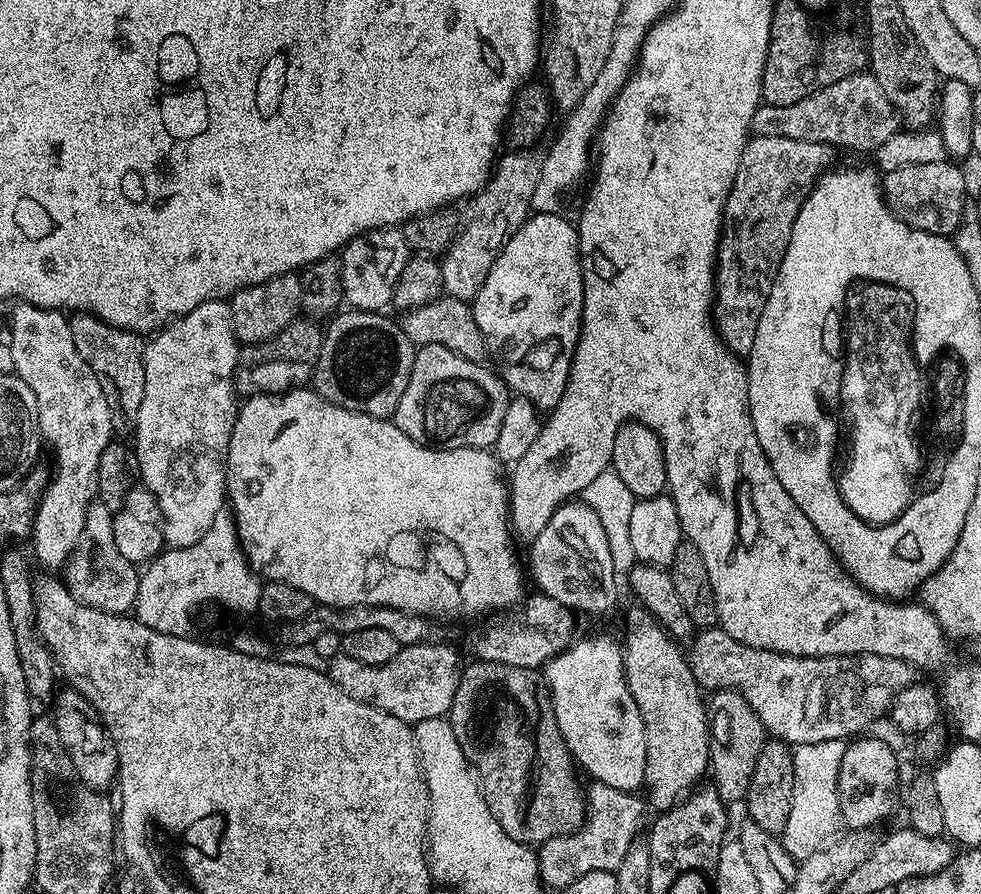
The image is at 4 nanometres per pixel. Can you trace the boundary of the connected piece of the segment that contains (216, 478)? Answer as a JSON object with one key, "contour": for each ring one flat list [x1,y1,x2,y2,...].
{"contour":[[227,299,207,300,202,302,202,306,194,306,194,310,185,316,167,321,145,343,146,390,142,390,142,402,134,417,134,447,143,487,153,492,161,506,164,544,169,549,193,546,213,525,220,508,225,507,228,447,238,411,236,367,240,361,241,347,234,330,232,305]]}

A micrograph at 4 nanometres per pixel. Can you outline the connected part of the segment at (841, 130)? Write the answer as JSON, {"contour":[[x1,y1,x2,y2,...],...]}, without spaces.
{"contour":[[862,71,820,88,802,98,802,102,794,102,790,106,761,103,752,119,751,131,757,136,794,138,831,144,837,149,853,148,856,152,868,152,871,148,880,148,884,143,894,141,896,132,901,128,901,118,890,98,886,98,882,86,878,86,871,74]]}

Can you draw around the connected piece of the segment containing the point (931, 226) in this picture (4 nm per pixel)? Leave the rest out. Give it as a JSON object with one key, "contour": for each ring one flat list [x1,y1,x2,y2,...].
{"contour":[[940,162,888,168,882,176,882,195,888,209,896,219,906,222,911,228,932,232,935,236,951,237,958,230,964,214,964,172,959,163]]}

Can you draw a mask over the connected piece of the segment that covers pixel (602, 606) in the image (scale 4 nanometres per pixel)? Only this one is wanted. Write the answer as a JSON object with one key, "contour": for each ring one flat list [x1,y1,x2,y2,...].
{"contour":[[582,502,561,504,542,534,531,541,530,548,532,553,528,560,526,556,530,580,540,587,537,589,543,595,554,598,577,613,604,612,611,606,616,596,618,573,610,558,610,542,606,542,606,530,602,530,602,522,598,514,590,510,590,506]]}

